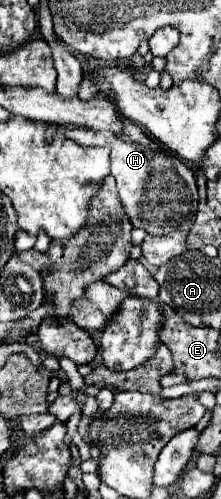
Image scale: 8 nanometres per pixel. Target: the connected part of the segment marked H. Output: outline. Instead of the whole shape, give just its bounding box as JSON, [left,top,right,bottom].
[65,119,197,235]

